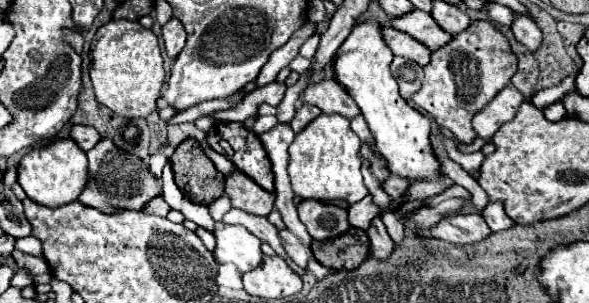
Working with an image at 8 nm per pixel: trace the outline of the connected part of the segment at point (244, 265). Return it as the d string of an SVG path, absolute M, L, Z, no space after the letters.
M219 224L215 230L217 250L215 258L219 264L235 264L241 272L249 272L261 264L261 240L247 232L243 226Z

